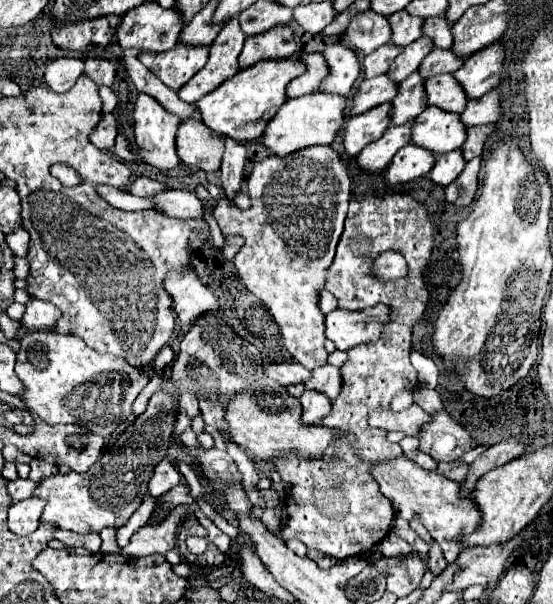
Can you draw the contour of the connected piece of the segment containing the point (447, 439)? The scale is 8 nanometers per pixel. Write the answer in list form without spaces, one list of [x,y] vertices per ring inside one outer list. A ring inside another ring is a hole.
[[[446,410],[438,412],[420,434],[420,450],[430,454],[436,462],[458,460],[476,446],[478,442],[472,434]]]

